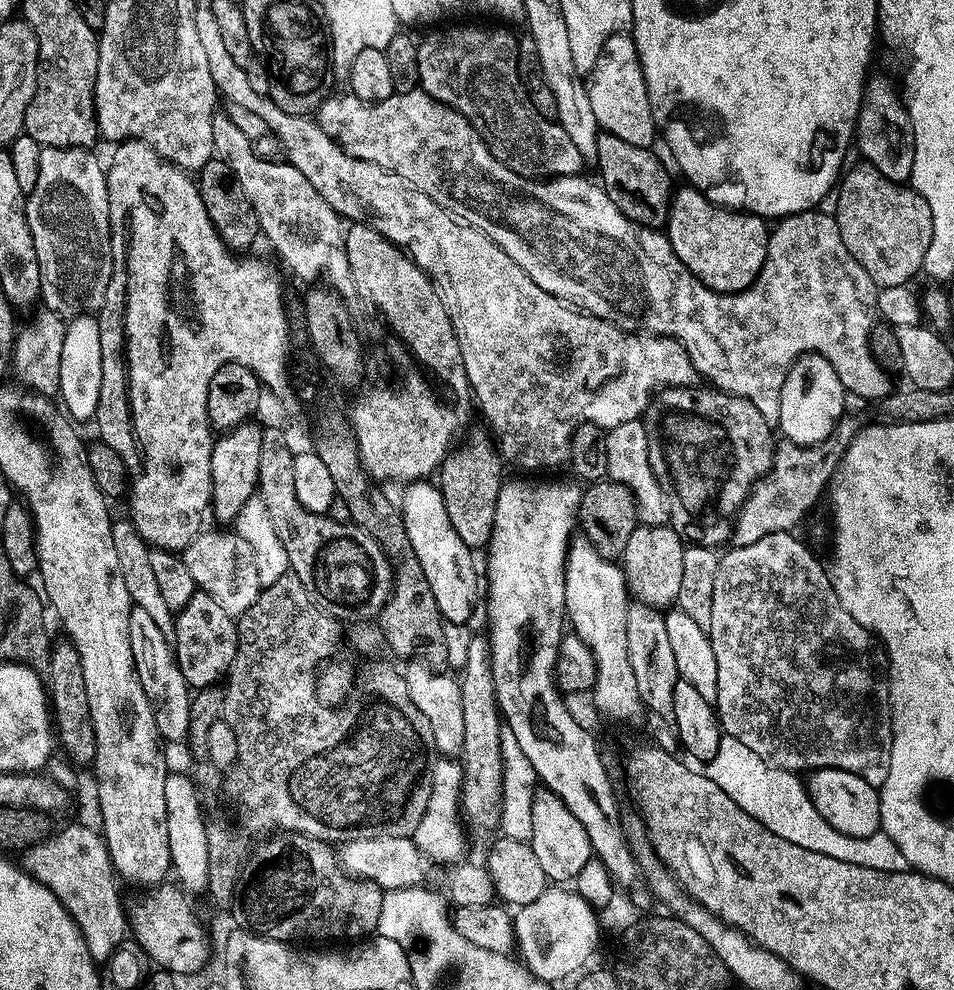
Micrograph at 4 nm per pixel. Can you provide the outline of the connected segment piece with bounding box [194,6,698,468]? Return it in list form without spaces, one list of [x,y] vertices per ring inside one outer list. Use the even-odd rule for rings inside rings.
[[[197,7],[195,14],[194,26],[198,26],[198,39],[200,45],[204,47],[206,63],[210,65],[210,78],[214,78],[214,86],[217,93],[224,95],[225,92],[229,96],[227,99],[231,103],[241,104],[246,110],[250,110],[250,114],[258,114],[258,118],[265,120],[266,126],[270,126],[272,133],[279,138],[287,163],[292,164],[298,170],[302,170],[302,175],[309,180],[310,186],[314,186],[314,190],[318,190],[318,194],[322,194],[322,198],[326,198],[326,202],[330,202],[332,209],[341,218],[348,222],[363,222],[369,228],[376,229],[390,243],[404,249],[412,257],[412,261],[428,275],[434,290],[438,294],[438,298],[442,302],[442,306],[446,306],[446,314],[450,318],[450,326],[458,338],[462,366],[466,370],[466,378],[468,379],[471,395],[474,397],[475,407],[477,404],[480,407],[481,414],[488,419],[489,426],[487,425],[487,427],[494,437],[494,443],[501,457],[507,463],[509,460],[510,463],[517,464],[520,468],[556,468],[559,464],[567,465],[569,463],[568,451],[570,450],[572,435],[574,430],[579,428],[581,424],[592,424],[595,428],[601,430],[623,428],[626,422],[640,420],[643,417],[644,412],[648,408],[650,397],[659,392],[661,388],[691,388],[697,383],[698,373],[688,358],[688,352],[671,336],[653,336],[651,334],[626,332],[624,329],[611,324],[608,320],[599,320],[596,316],[590,316],[587,312],[579,311],[573,308],[572,305],[564,303],[563,300],[546,294],[546,290],[542,290],[542,286],[534,283],[485,232],[480,232],[478,229],[470,227],[469,224],[457,220],[452,213],[442,206],[438,206],[438,202],[434,202],[434,198],[422,194],[422,190],[410,186],[402,178],[398,178],[398,174],[394,174],[382,166],[374,166],[374,162],[362,162],[358,158],[346,154],[342,150],[342,146],[338,146],[330,138],[330,134],[323,132],[315,119],[307,116],[291,116],[286,114],[286,110],[282,110],[272,101],[271,95],[263,96],[258,94],[258,90],[254,90],[254,86],[250,86],[247,71],[237,66],[234,58],[230,58],[229,52],[226,51],[226,45],[222,42],[222,34],[218,31],[218,22],[214,19],[211,7]]]

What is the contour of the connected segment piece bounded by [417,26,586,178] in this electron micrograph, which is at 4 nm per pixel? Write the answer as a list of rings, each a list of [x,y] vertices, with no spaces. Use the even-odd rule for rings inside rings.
[[[496,26],[500,28],[444,28],[432,30],[428,37],[423,41],[419,41],[418,54],[418,74],[420,75],[419,87],[427,92],[433,100],[439,104],[445,104],[448,108],[460,112],[474,125],[480,137],[488,143],[488,149],[494,154],[494,158],[498,158],[498,162],[502,162],[510,170],[514,170],[520,176],[529,178],[555,178],[558,176],[574,176],[581,171],[582,166],[585,167],[586,161],[584,156],[578,150],[578,146],[574,146],[574,142],[570,142],[570,134],[566,134],[566,130],[562,130],[562,126],[556,120],[547,120],[542,118],[542,114],[538,114],[538,110],[534,107],[530,99],[529,89],[526,87],[525,81],[520,81],[520,52],[516,49],[516,40],[507,32],[507,27]]]

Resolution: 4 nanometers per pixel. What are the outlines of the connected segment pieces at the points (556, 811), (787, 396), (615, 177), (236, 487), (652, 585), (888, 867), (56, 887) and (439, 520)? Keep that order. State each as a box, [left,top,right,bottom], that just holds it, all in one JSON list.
[[528,788,593,884],[779,352,846,444],[595,131,674,229],[210,422,264,526],[622,524,685,609],[706,735,909,872],[22,822,130,962],[398,479,476,624]]

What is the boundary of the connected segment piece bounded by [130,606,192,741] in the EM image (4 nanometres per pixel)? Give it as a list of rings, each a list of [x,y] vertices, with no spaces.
[[[133,606],[130,610],[130,650],[134,650],[134,666],[146,690],[146,698],[156,715],[156,730],[165,741],[183,741],[188,735],[192,698],[190,685],[184,680],[182,670],[176,664],[173,645],[158,630],[157,623],[146,614],[144,608]]]

